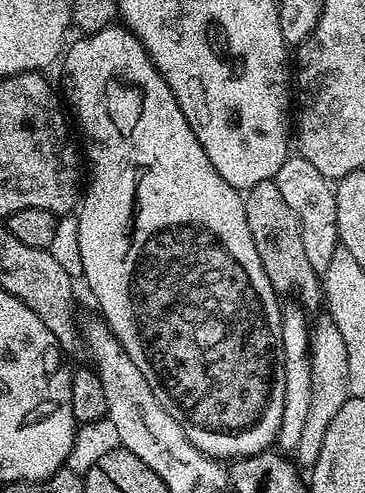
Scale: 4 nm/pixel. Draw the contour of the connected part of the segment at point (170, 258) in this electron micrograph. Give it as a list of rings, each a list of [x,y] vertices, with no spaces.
[[[110,25],[93,34],[86,34],[84,37],[77,37],[77,40],[68,44],[67,50],[63,55],[63,62],[60,64],[61,71],[65,74],[65,95],[69,98],[68,106],[77,110],[77,119],[81,122],[81,127],[85,130],[85,135],[89,138],[89,159],[93,162],[93,179],[94,183],[90,185],[89,192],[84,192],[83,198],[79,203],[79,253],[83,257],[83,279],[89,282],[89,287],[93,290],[93,295],[97,298],[97,303],[101,306],[100,318],[108,323],[109,328],[115,333],[115,337],[123,345],[123,349],[131,357],[131,361],[135,361],[135,365],[139,365],[139,373],[143,373],[143,377],[147,377],[147,385],[151,385],[151,393],[155,393],[155,397],[159,401],[159,405],[163,405],[163,409],[171,417],[175,417],[177,424],[183,429],[183,433],[191,441],[191,445],[195,445],[195,449],[199,449],[204,455],[218,461],[232,461],[234,459],[242,459],[248,455],[257,455],[261,451],[268,451],[274,446],[277,431],[280,429],[280,418],[283,417],[284,405],[284,361],[281,352],[281,315],[282,304],[279,302],[279,296],[275,288],[271,285],[271,281],[267,277],[267,273],[263,273],[263,265],[259,262],[259,253],[255,253],[255,241],[251,241],[251,229],[247,229],[247,213],[245,212],[245,201],[242,192],[236,187],[227,185],[227,181],[223,181],[223,177],[219,177],[219,173],[215,169],[215,165],[211,165],[211,161],[207,157],[207,153],[203,153],[203,145],[199,145],[199,137],[195,137],[195,133],[191,133],[191,125],[187,125],[187,117],[183,117],[183,113],[179,109],[179,105],[175,101],[175,97],[171,93],[171,89],[167,85],[167,81],[163,81],[163,77],[157,72],[157,67],[153,63],[152,57],[145,52],[145,46],[138,41],[133,32],[124,25]]]

